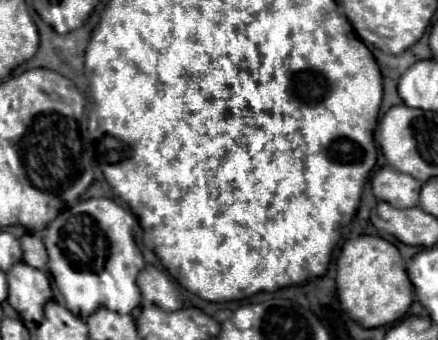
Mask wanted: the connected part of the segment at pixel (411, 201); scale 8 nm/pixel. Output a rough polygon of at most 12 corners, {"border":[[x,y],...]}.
{"border":[[382,166],[372,192],[392,206],[418,206],[422,182]]}

